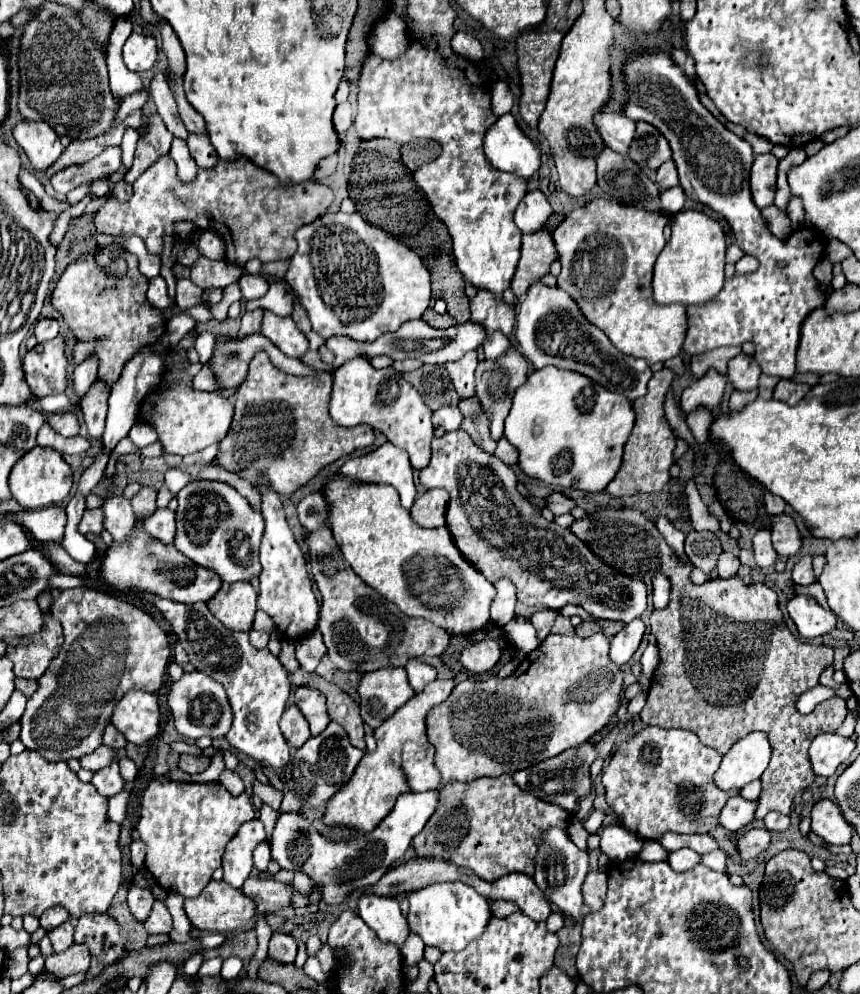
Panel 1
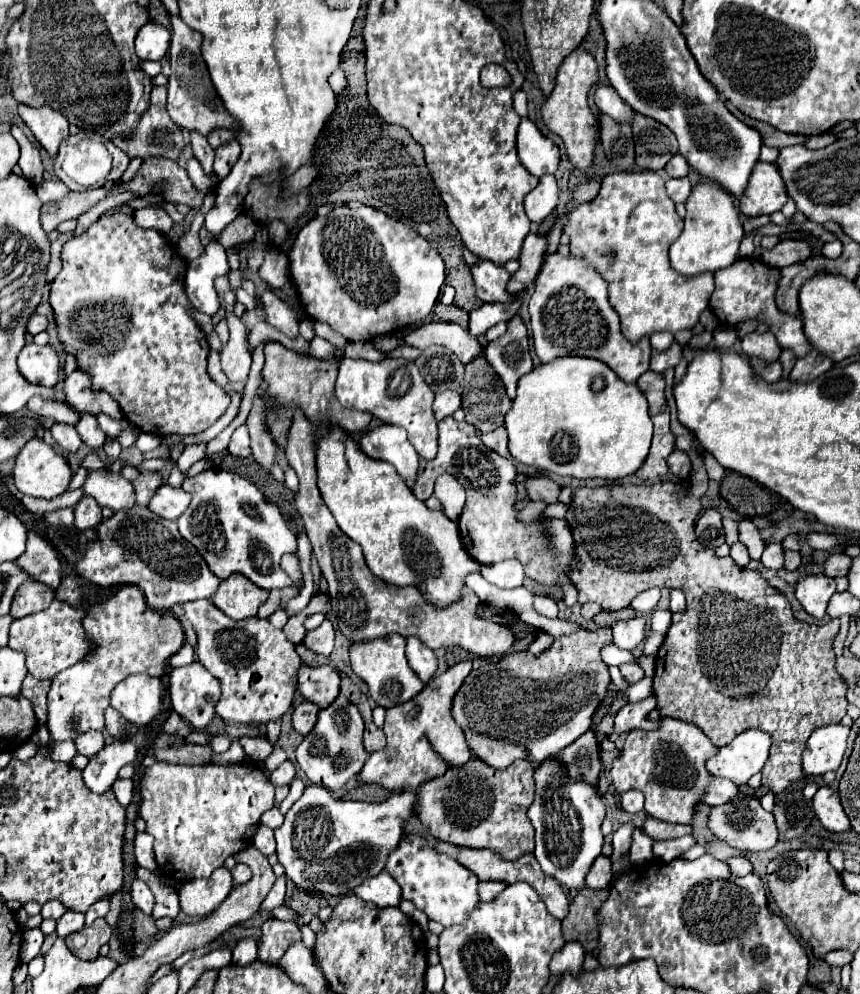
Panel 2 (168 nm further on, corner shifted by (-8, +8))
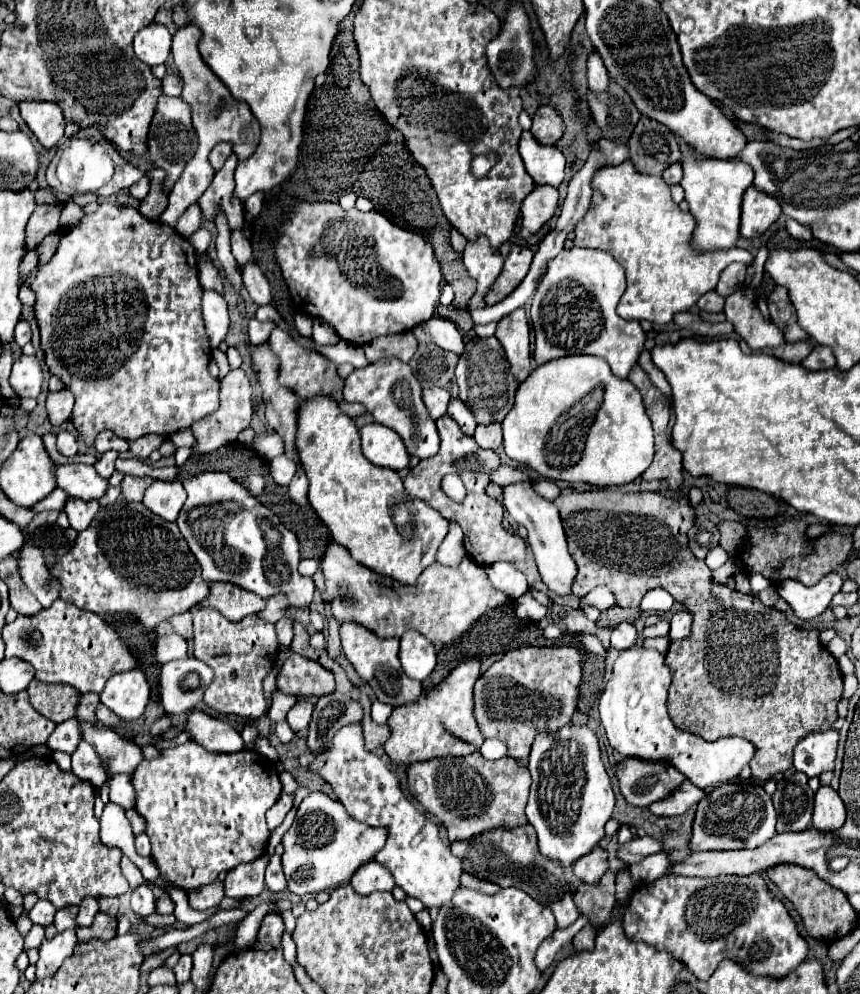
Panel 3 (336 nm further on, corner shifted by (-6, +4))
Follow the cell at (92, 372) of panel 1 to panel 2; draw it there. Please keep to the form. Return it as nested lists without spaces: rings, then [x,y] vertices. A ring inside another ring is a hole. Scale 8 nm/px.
[[[76,369],[72,375],[68,375],[64,379],[64,395],[66,395],[66,403],[80,413],[106,413],[112,419],[122,419],[120,407],[114,405],[114,401],[110,397],[106,397],[106,393],[100,393],[100,397],[96,397],[96,393],[92,393],[90,385],[88,385],[88,373]]]

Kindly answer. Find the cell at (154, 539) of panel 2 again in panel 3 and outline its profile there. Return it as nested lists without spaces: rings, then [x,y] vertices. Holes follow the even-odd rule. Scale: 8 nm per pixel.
[[[124,499],[100,509],[90,527],[78,533],[74,549],[70,549],[68,555],[58,557],[50,571],[60,579],[60,597],[64,601],[98,615],[130,615],[150,631],[172,615],[186,613],[200,605],[210,593],[210,585],[202,579],[202,569],[196,557],[192,557],[178,525],[156,517],[142,503],[126,503]]]

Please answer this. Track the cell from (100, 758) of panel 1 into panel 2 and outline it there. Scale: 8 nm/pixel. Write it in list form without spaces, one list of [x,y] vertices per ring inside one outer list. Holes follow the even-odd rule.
[[[100,731],[80,733],[80,735],[74,739],[74,745],[76,745],[76,751],[78,751],[80,755],[94,757],[94,755],[104,747],[104,737],[102,737]]]

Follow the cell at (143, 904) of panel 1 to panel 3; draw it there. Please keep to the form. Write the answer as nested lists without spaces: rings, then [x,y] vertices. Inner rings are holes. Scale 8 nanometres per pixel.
[[[140,885],[138,889],[132,889],[132,911],[138,917],[148,917],[154,913],[154,893],[150,889],[150,885]]]

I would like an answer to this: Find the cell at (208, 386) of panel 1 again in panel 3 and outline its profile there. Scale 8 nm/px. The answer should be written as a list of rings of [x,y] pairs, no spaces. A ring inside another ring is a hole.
[[[232,369],[222,381],[220,381],[220,409],[194,423],[190,429],[194,433],[194,445],[190,447],[190,455],[204,455],[204,453],[212,453],[216,449],[220,449],[222,445],[234,443],[236,435],[250,425],[252,419],[252,383],[248,379],[248,375],[244,373],[244,369]]]

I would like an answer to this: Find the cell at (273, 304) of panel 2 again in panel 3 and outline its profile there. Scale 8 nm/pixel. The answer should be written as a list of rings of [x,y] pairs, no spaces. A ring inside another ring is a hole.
[[[246,265],[242,269],[242,279],[244,279],[246,291],[250,293],[250,297],[256,305],[272,305],[270,285],[268,285],[264,273],[256,265]]]

